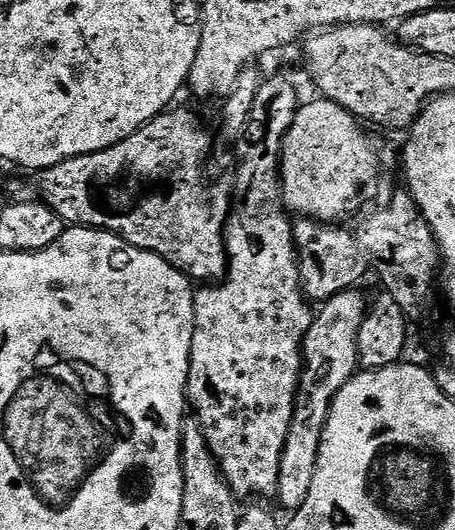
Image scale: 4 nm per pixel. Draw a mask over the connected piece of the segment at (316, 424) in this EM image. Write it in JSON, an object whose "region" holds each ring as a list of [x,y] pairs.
{"region":[[[352,289],[337,293],[318,308],[310,327],[303,337],[303,365],[299,376],[299,392],[295,395],[295,412],[287,439],[283,445],[283,456],[279,461],[279,485],[277,496],[288,512],[294,513],[309,497],[309,485],[313,485],[313,473],[319,456],[319,442],[323,439],[323,425],[331,402],[350,379],[357,374],[359,354],[357,353],[357,333],[361,321],[367,315],[368,300],[363,300],[362,290]]]}

